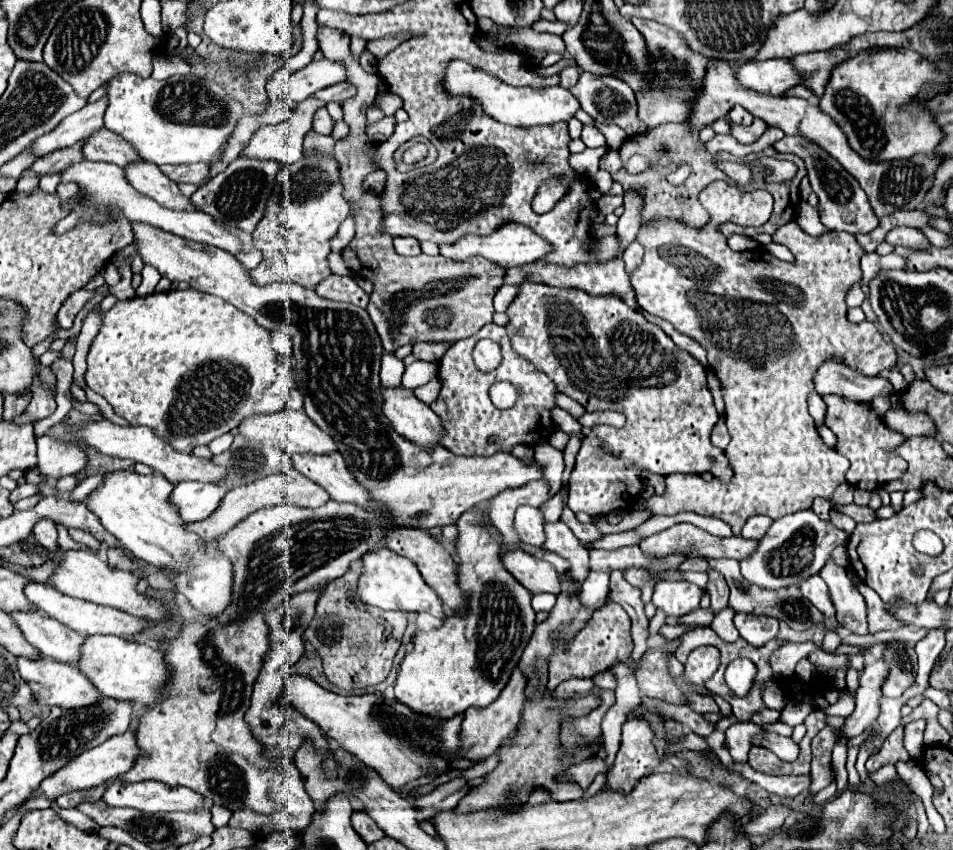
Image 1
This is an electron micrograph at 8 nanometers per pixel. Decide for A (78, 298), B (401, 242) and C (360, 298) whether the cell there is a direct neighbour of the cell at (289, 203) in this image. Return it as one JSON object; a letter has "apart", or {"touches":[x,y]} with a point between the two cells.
{"A":"apart","B":"apart","C":{"touches":[323,279]}}

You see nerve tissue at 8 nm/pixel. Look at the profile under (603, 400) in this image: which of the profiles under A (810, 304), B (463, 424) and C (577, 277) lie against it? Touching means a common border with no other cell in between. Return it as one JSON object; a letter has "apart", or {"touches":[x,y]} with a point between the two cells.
{"A":{"touches":[730,468]},"B":{"touches":[530,361]},"C":{"touches":[581,290]}}

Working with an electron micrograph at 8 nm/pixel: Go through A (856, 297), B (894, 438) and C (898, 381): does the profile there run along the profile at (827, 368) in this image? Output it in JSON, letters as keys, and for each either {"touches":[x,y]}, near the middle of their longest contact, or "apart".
{"A":"apart","B":{"touches":[847,398]},"C":{"touches":[885,379]}}

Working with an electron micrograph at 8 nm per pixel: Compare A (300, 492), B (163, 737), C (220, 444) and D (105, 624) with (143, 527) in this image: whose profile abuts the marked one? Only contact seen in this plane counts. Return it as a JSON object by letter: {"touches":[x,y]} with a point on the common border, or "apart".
{"A":{"touches":[196,534]},"B":{"touches":[232,575]},"C":"apart","D":"apart"}

